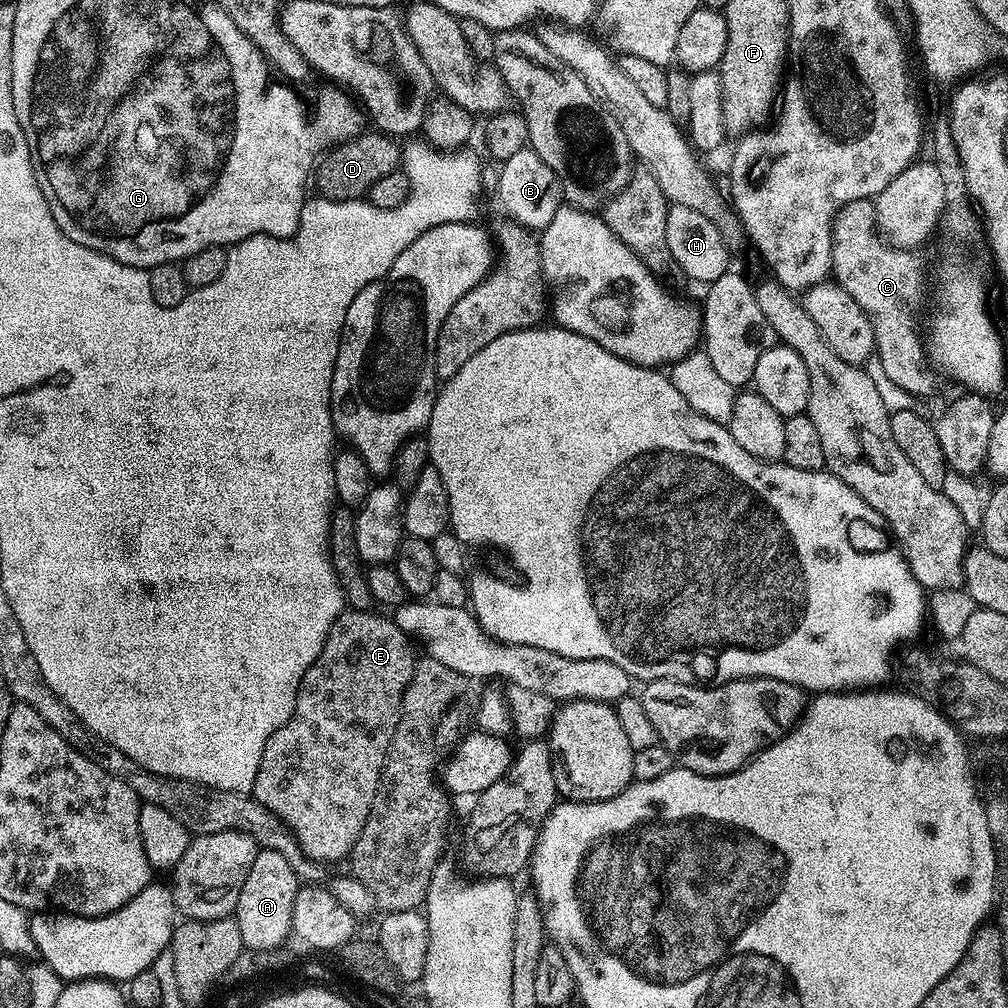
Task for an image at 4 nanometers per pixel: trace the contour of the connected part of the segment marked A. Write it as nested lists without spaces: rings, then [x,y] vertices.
[[[260,848],[254,858],[254,866],[250,866],[250,874],[246,874],[246,882],[242,882],[242,894],[238,894],[234,919],[238,926],[238,934],[242,934],[245,949],[250,952],[273,953],[281,947],[287,936],[293,935],[292,911],[294,898],[302,882],[290,870],[290,862],[269,848]]]

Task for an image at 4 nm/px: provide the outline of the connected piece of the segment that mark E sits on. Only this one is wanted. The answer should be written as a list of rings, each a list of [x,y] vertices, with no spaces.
[[[345,610],[340,613],[340,617],[334,622],[326,642],[322,646],[322,654],[306,670],[306,674],[300,683],[300,689],[296,695],[296,705],[294,714],[266,742],[262,750],[262,762],[258,766],[258,774],[254,778],[254,786],[251,790],[251,797],[257,800],[262,806],[266,806],[280,820],[280,823],[292,833],[301,851],[308,856],[309,860],[325,862],[324,860],[340,860],[349,855],[352,847],[356,845],[356,840],[362,834],[362,826],[366,826],[366,818],[370,814],[370,806],[374,802],[374,794],[380,785],[380,771],[384,768],[384,759],[388,757],[388,747],[394,738],[394,730],[398,726],[400,717],[400,707],[406,686],[416,669],[418,659],[417,653],[412,653],[413,641],[410,637],[395,625],[392,618],[387,615],[379,616],[376,610],[357,612],[355,610]]]

